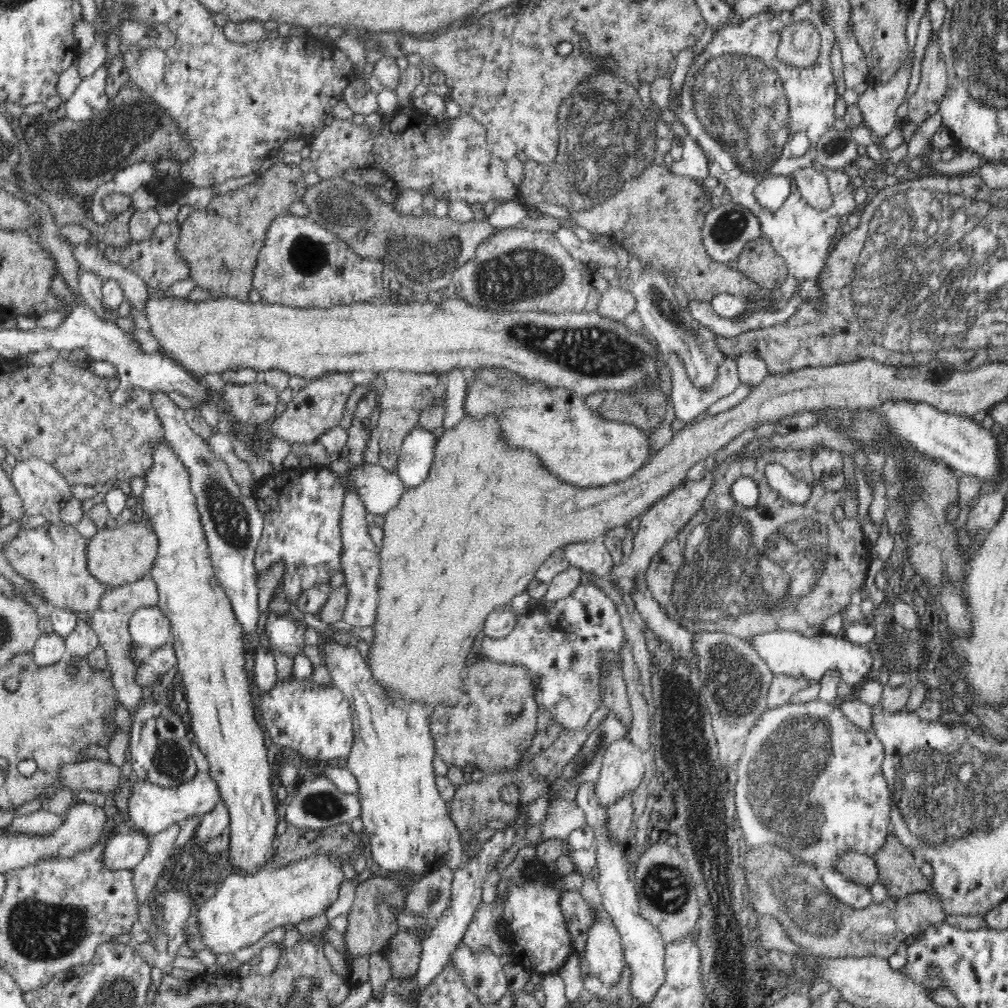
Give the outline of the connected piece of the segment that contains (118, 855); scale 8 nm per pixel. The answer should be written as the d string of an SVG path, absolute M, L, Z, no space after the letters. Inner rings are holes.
M124 829L103 842L103 863L109 870L133 870L150 846L150 836L139 830Z

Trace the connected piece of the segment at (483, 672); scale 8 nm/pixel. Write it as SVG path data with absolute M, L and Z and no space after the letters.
M481 657L465 669L458 702L454 705L440 702L431 707L429 727L436 755L449 767L461 768L472 763L486 775L524 760L533 738L539 734L536 733L539 706L535 690L525 667Z

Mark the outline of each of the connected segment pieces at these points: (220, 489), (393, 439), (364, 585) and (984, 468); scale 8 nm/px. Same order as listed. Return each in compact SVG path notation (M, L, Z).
M152 391L150 396L152 405L164 427L164 440L168 441L168 445L174 449L174 453L180 457L180 461L190 473L190 488L196 497L196 506L207 538L217 582L228 595L234 615L250 636L253 645L251 649L254 650L256 689L259 694L268 692L278 682L278 670L274 666L273 655L260 645L260 638L257 634L259 611L254 558L262 536L264 524L262 513L258 510L254 496L242 495L242 490L230 475L226 463L216 456L212 447L200 435L192 431L184 418L185 412L180 406L174 404L168 393Z
M419 410L383 411L374 430L380 449L379 463L388 472L397 470L401 446L408 432L419 424Z
M346 486L344 504L340 514L340 532L342 539L342 556L340 569L345 576L344 587L348 589L348 603L343 620L353 627L373 627L378 608L377 582L380 578L380 557L377 544L371 539L367 524L371 517L367 514L363 500L355 493L353 486Z
M888 400L878 409L901 440L907 440L923 454L946 463L954 472L977 476L980 480L990 482L1002 480L997 434L984 429L981 423L976 423L972 417L941 412L926 402L908 400Z

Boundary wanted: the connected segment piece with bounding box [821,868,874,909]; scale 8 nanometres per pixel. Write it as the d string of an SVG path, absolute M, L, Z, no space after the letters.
M826 869L821 874L821 880L824 880L824 885L829 889L828 891L832 892L832 895L852 909L861 909L868 905L874 906L870 893L871 888L847 880L835 869Z

